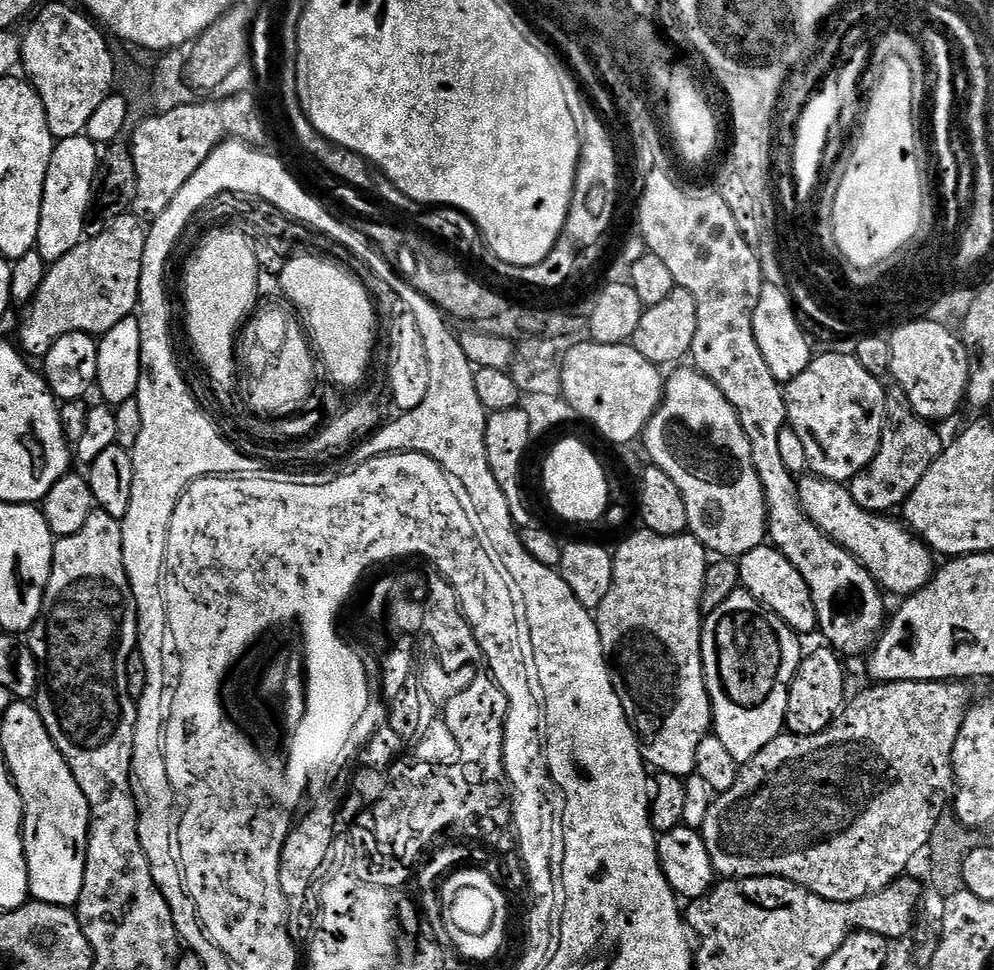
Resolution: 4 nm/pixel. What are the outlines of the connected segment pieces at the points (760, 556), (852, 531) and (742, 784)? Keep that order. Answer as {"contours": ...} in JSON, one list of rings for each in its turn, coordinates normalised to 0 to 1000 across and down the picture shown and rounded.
{"contours":[[[[770,559],[743,574],[742,580],[747,609],[754,610],[767,626],[787,637],[787,641],[791,641],[791,645],[795,645],[798,652],[810,654],[809,652],[822,651],[817,609],[815,604],[811,604],[811,596],[807,596],[803,588],[799,588],[795,575],[791,575],[783,566],[778,565],[776,560]]],[[[820,489],[809,494],[804,496],[805,516],[813,535],[818,536],[839,559],[843,559],[843,563],[850,565],[890,611],[898,610],[901,616],[919,614],[938,599],[940,570],[916,544],[896,531],[867,526],[848,498],[827,495]]],[[[937,701],[936,703],[899,703],[898,705],[877,705],[870,713],[850,725],[849,733],[829,755],[818,759],[799,759],[786,757],[780,759],[759,781],[743,793],[741,804],[734,814],[723,818],[720,826],[712,833],[708,841],[706,861],[710,876],[714,876],[714,889],[721,904],[745,907],[756,903],[782,903],[791,905],[813,920],[823,922],[839,930],[859,930],[875,922],[883,922],[914,898],[913,890],[935,873],[940,854],[955,836],[962,814],[962,799],[958,793],[960,765],[964,765],[964,753],[968,753],[970,735],[979,725],[980,719],[973,704]]]]}

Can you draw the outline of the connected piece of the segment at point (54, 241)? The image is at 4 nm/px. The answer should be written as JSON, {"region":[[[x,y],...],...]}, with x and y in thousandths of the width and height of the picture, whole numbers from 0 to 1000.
{"region":[[[88,138],[61,144],[52,154],[50,171],[46,175],[46,188],[42,196],[42,221],[38,225],[38,245],[35,255],[35,259],[39,260],[45,272],[49,274],[66,265],[70,258],[74,258],[86,246],[87,232],[93,213],[93,193],[97,173],[101,170],[101,162],[98,147]]]}

